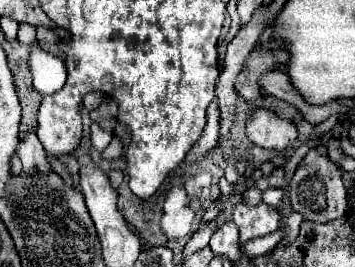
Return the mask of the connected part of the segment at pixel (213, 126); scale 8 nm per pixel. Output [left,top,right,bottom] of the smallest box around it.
[185,100,220,164]

